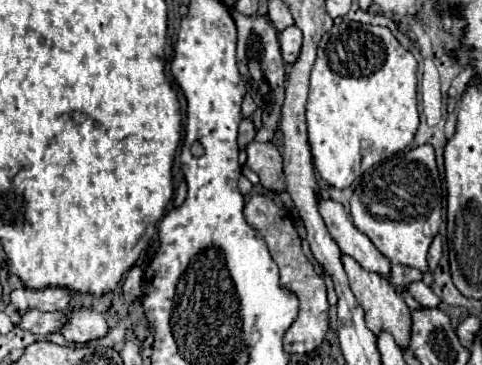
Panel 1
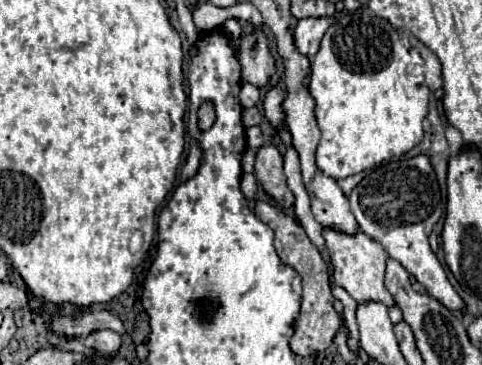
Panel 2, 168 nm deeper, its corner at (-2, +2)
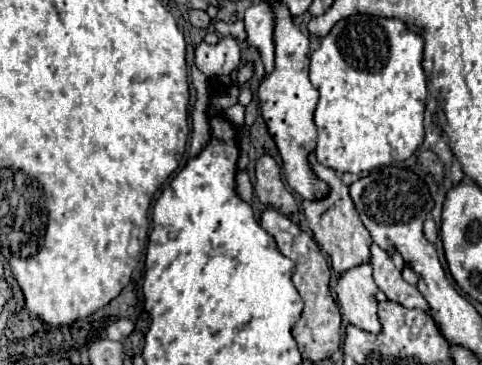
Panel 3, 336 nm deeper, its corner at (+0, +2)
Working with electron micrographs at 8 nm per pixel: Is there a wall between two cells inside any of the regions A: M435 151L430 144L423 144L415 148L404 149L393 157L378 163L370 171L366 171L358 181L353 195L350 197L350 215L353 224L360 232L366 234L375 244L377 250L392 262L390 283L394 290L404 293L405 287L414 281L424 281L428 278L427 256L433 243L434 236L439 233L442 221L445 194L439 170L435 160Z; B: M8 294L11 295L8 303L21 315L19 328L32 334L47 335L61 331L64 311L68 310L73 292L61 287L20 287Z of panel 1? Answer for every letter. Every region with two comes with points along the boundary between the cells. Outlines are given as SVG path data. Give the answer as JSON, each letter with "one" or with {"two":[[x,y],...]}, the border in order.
{"A":{"two":[[392,265],[394,263],[411,265],[427,272]]},"B":{"two":[[63,311],[28,309],[20,313]]}}

